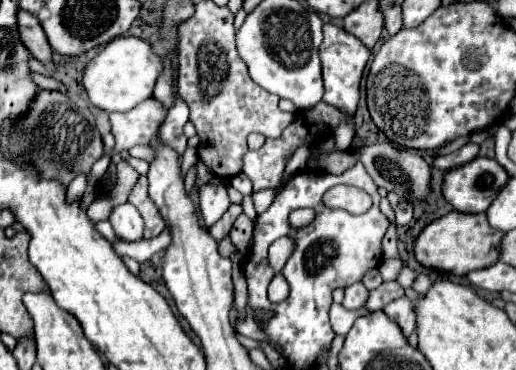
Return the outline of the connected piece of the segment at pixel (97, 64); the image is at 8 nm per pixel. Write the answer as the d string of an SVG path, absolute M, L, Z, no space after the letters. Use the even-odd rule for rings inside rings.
M118 37L110 41L94 59L88 61L82 77L82 87L94 107L108 113L130 111L134 105L152 97L152 89L162 71L162 59L152 53L150 43L138 37Z

